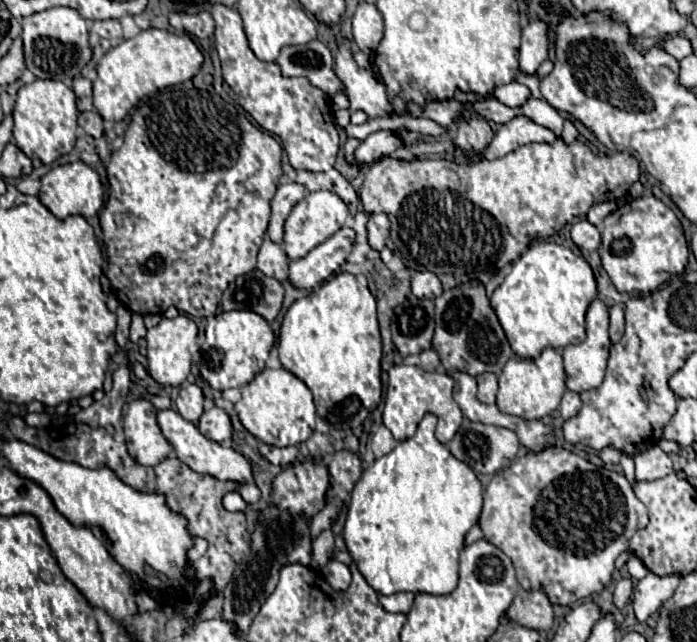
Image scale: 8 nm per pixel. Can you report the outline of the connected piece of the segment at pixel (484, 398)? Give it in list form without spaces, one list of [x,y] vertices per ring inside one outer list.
[[[486,372],[486,374],[480,374],[478,378],[478,394],[476,398],[484,404],[494,404],[496,402],[496,392],[498,392],[498,380],[494,374]]]

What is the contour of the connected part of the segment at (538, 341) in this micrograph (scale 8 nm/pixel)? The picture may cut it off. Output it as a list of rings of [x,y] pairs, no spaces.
[[[556,242],[532,244],[514,264],[504,282],[490,296],[506,338],[520,358],[538,358],[544,348],[564,348],[586,338],[584,316],[596,298],[594,272],[582,256]]]

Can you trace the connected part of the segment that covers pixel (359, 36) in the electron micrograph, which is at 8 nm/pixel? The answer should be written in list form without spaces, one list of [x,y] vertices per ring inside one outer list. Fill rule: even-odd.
[[[358,4],[354,12],[352,34],[354,42],[364,54],[372,54],[378,48],[378,42],[382,40],[382,14],[378,14],[378,8],[374,4]]]

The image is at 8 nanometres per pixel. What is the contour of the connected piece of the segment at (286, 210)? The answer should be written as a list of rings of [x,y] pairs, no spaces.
[[[288,182],[278,186],[274,198],[272,198],[272,214],[270,214],[270,224],[268,224],[268,236],[272,242],[282,244],[282,236],[284,236],[284,222],[290,214],[290,210],[294,208],[296,202],[302,200],[306,188],[298,186],[296,182]]]

